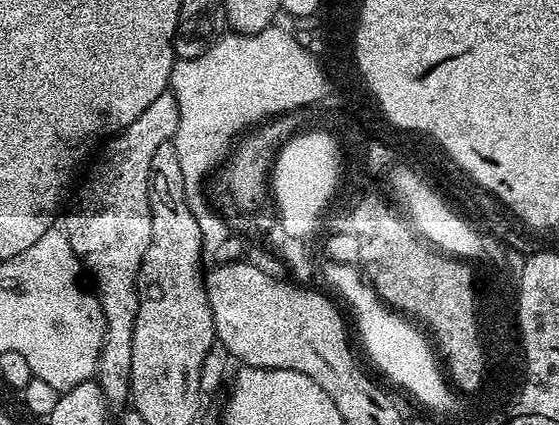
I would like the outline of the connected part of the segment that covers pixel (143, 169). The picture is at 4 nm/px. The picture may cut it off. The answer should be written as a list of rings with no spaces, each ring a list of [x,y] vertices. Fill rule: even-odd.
[[[166,91],[163,95],[159,95],[159,99],[155,99],[155,103],[151,103],[151,107],[147,107],[147,111],[143,111],[143,115],[139,115],[139,119],[135,119],[135,123],[131,123],[127,128],[122,129],[120,133],[110,136],[109,141],[96,154],[97,162],[93,165],[93,170],[89,173],[89,178],[81,185],[81,190],[77,193],[77,202],[73,205],[73,210],[69,214],[64,214],[65,222],[63,228],[67,235],[67,243],[71,243],[71,251],[75,251],[75,255],[81,261],[84,272],[93,276],[93,285],[97,288],[95,292],[96,304],[100,305],[103,315],[105,316],[105,342],[101,348],[101,354],[97,360],[97,374],[95,380],[100,385],[103,395],[110,406],[117,407],[130,400],[129,384],[131,383],[131,335],[135,331],[135,315],[137,314],[137,272],[143,263],[143,255],[147,255],[147,247],[151,247],[151,207],[149,206],[149,168],[151,167],[151,155],[155,155],[155,147],[159,147],[159,143],[164,141],[172,141],[177,124],[179,123],[179,103],[174,99],[172,92]]]

